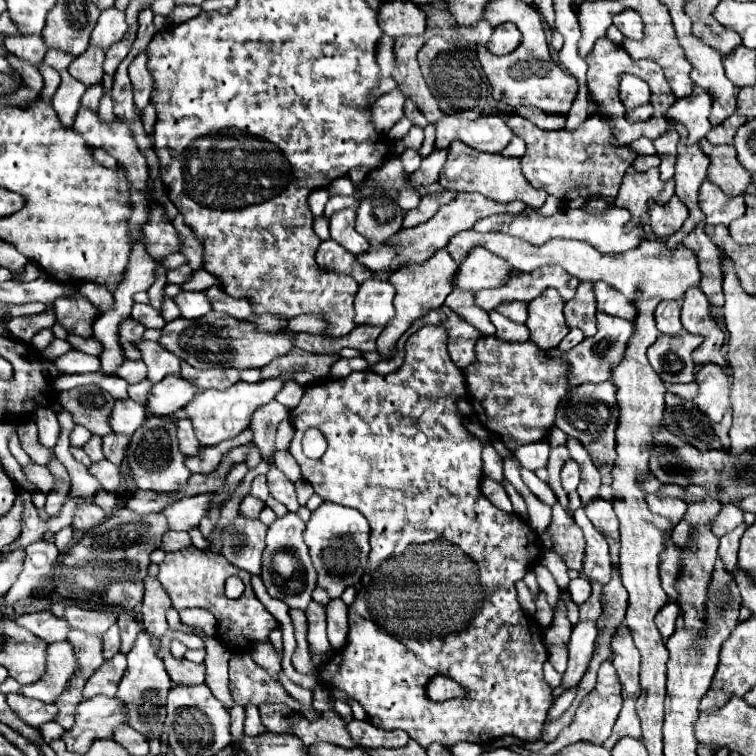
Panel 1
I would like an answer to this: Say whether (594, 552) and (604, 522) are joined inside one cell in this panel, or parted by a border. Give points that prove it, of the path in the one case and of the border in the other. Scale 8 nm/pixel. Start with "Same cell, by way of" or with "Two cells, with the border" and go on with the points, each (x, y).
Two cells, with the border (583, 506), (589, 521), (591, 521), (599, 533), (602, 533), (607, 538), (613, 567)

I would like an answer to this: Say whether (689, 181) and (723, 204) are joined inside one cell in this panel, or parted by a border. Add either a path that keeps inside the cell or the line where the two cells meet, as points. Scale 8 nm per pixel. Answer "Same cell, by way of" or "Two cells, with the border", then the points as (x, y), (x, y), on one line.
Two cells, with the border (705, 223), (705, 214), (703, 213), (703, 211), (701, 211), (701, 208), (699, 207), (698, 192), (700, 186), (707, 180)

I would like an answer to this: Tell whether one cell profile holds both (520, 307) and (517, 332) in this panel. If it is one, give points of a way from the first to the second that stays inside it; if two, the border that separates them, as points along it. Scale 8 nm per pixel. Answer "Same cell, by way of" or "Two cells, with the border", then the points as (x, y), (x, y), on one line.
Two cells, with the border (495, 310), (498, 311), (498, 313), (500, 313), (501, 315), (504, 315), (504, 317), (510, 319), (511, 321), (514, 321), (515, 323), (525, 324)

